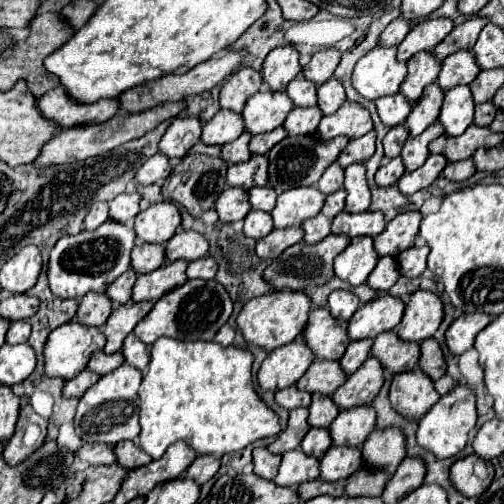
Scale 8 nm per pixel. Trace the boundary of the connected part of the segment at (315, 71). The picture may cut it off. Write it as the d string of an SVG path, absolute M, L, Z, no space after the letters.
M335 48L319 50L317 54L313 54L311 62L303 68L303 76L319 86L333 76L333 72L339 64L339 58L341 58L341 54Z

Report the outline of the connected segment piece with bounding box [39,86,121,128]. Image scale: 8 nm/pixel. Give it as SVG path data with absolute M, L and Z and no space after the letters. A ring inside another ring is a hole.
M57 86L39 98L39 110L43 116L57 120L61 128L81 126L91 122L105 122L113 118L121 108L119 98L103 98L91 104L79 104L67 96L65 88Z

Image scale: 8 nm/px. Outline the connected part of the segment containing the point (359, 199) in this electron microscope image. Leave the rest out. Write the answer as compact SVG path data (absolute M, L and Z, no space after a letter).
M353 164L345 168L345 186L343 188L347 190L345 212L365 212L369 208L371 192L367 188L363 164Z

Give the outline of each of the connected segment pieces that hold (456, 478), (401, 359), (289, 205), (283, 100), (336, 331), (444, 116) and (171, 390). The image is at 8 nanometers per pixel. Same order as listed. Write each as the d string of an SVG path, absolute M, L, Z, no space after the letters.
M475 454L455 460L449 468L449 480L453 488L463 496L481 496L481 492L489 488L493 476L495 470L491 462L481 460Z
M385 332L373 340L371 356L375 356L389 374L399 374L417 368L419 344L403 344L395 332Z
M315 186L293 188L289 192L279 194L277 204L271 212L273 228L281 230L289 226L299 226L303 220L317 216L323 202L325 202L325 196Z
M263 86L247 100L241 116L245 122L245 130L251 136L257 136L281 126L291 110L293 102L285 96L285 92L271 92Z
M315 308L309 314L303 340L317 360L339 360L349 344L347 322L331 318L327 308Z
M457 86L445 92L445 100L441 106L441 126L445 128L445 136L461 136L473 122L473 98L469 86Z
M159 338L151 348L151 362L143 374L143 382L137 392L141 400L139 404L141 434L137 436L139 448L147 452L153 460L157 460L171 444L183 440L197 454L209 454L221 458L225 454L243 450L245 446L249 446L259 438L277 436L281 432L279 418L257 396L251 380L251 364L253 354L235 346L223 348L215 342L179 342L171 338Z

